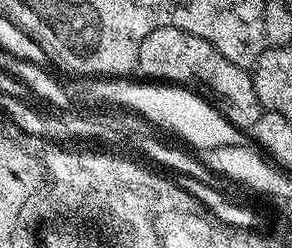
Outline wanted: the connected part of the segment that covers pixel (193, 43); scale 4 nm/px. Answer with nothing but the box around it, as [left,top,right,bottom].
[137,29,265,133]

